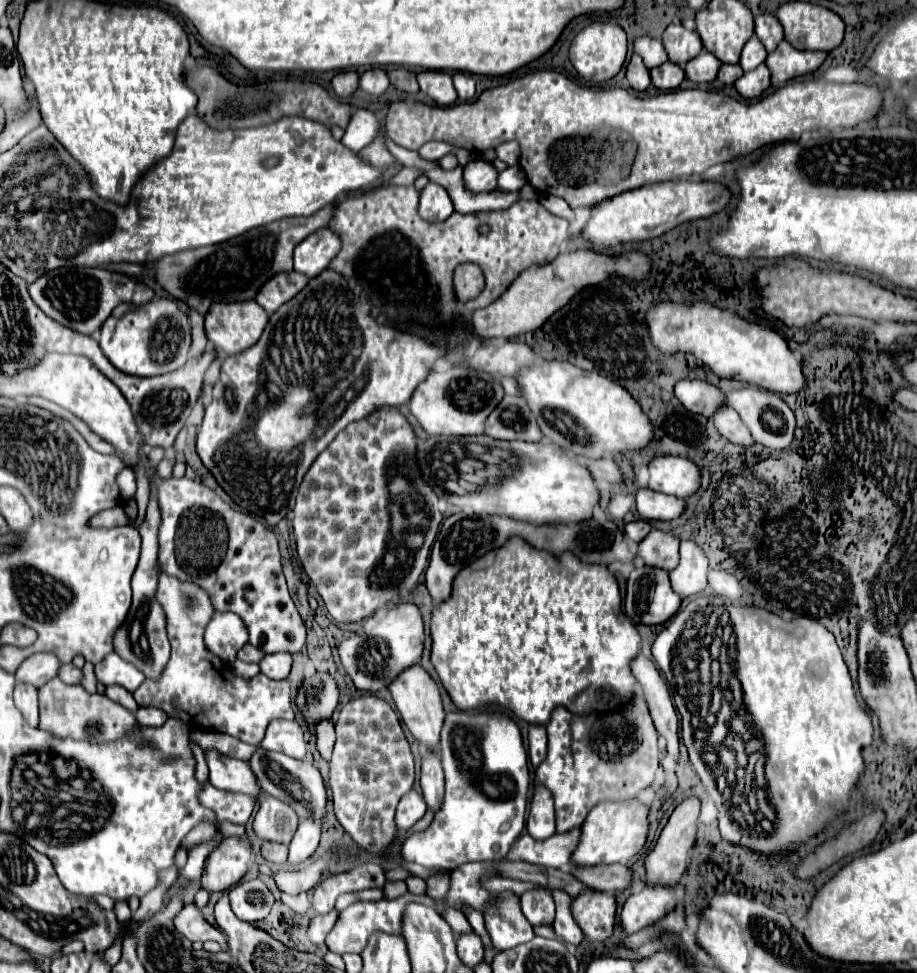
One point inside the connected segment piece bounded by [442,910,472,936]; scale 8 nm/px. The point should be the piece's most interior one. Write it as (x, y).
(457, 920)

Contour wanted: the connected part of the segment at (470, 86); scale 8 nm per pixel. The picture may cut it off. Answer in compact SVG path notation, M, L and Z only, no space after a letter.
M456 72L454 74L454 88L458 92L458 100L466 102L466 100L472 100L474 94L476 94L476 84L474 84L474 78L466 72Z

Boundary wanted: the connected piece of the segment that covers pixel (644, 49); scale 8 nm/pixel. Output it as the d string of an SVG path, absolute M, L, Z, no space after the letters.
M648 36L638 38L634 42L634 52L642 56L648 70L668 62L668 54L666 54L666 50L664 50L664 46L662 46L662 42L658 38L648 38Z

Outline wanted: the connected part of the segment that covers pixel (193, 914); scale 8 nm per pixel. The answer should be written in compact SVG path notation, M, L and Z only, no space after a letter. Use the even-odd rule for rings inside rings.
M188 904L188 906L182 908L182 912L174 918L174 924L176 924L176 928L178 928L188 940L192 940L192 942L194 942L194 940L200 940L200 942L216 940L216 942L222 946L222 950L228 950L224 932L220 932L220 930L214 928L214 926L210 926L210 924L204 920L204 916L202 916L192 904Z

